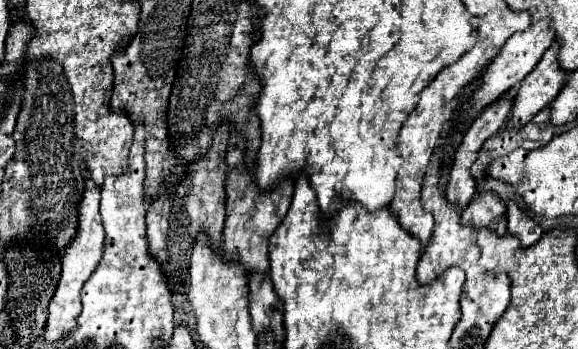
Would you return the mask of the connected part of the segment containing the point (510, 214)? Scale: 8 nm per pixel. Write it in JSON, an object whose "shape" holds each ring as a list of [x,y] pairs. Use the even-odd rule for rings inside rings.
{"shape":[[[514,201],[506,203],[506,219],[508,219],[508,233],[518,237],[522,247],[532,247],[540,241],[542,229],[540,225],[530,219]]]}

